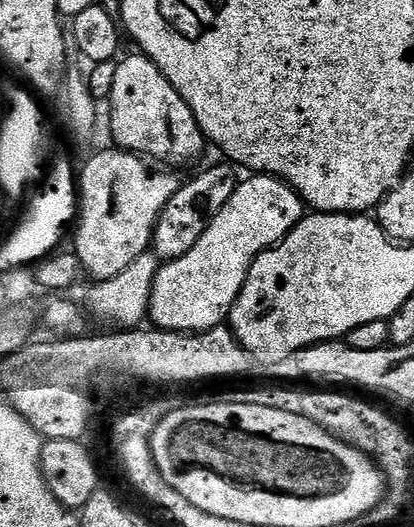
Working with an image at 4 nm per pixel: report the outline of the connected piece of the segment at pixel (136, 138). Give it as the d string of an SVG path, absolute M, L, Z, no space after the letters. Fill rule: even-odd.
M141 55L124 57L117 62L118 70L110 85L110 133L114 136L113 144L127 153L137 153L170 167L196 160L202 148L207 148L208 142L202 136L202 129L196 123L188 103L180 99L156 63Z

